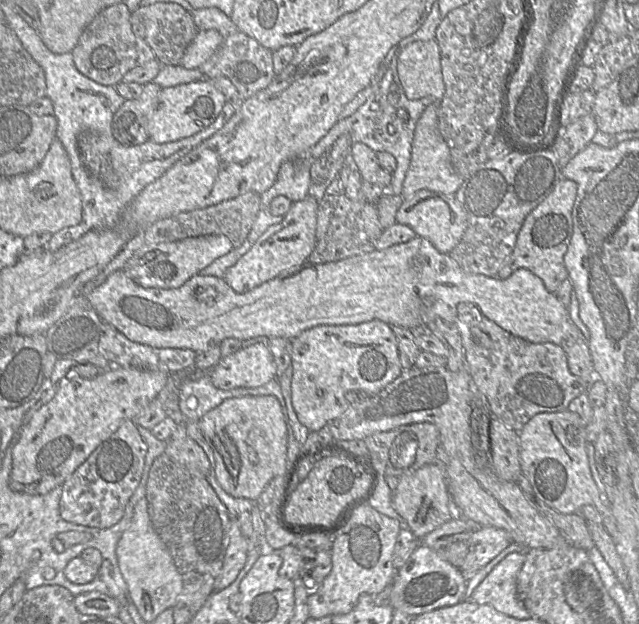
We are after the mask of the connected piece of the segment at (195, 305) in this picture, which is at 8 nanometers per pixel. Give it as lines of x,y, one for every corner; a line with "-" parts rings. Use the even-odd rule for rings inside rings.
416,236
405,243
392,245
384,250
373,250
368,253
353,255
336,262
327,262
322,264
312,264
308,261
302,265
292,268
281,273
279,276
266,281
259,286
242,294
236,293
223,278
215,276
202,276
196,274
189,278
179,288
162,289
162,288
144,288
131,280
123,270
117,270
111,273
106,280
95,287
88,295
92,308
96,311
103,322
113,326
117,331
126,336
129,340
140,344
148,345
155,348
181,348
191,349
196,353
207,351
208,349
220,345
227,338
236,338
240,341
245,341
258,336
266,336
268,338
282,337
293,340
302,331
318,326
318,325
353,325
368,322
371,320
381,320
389,325
397,325
409,330
426,330
424,329
424,315
437,315
448,323
456,323
457,321
457,306
460,303
472,303
476,305
482,314
496,323
510,334
522,338
532,343
547,343
551,342
556,345
561,345
566,334
566,324
569,319
568,308
564,306
554,293
549,292
543,281
535,274
525,268
519,268
514,271
509,278
499,279
498,277
488,277
482,274
470,274
465,272
460,265
451,258
449,254
439,252
434,245
426,238

